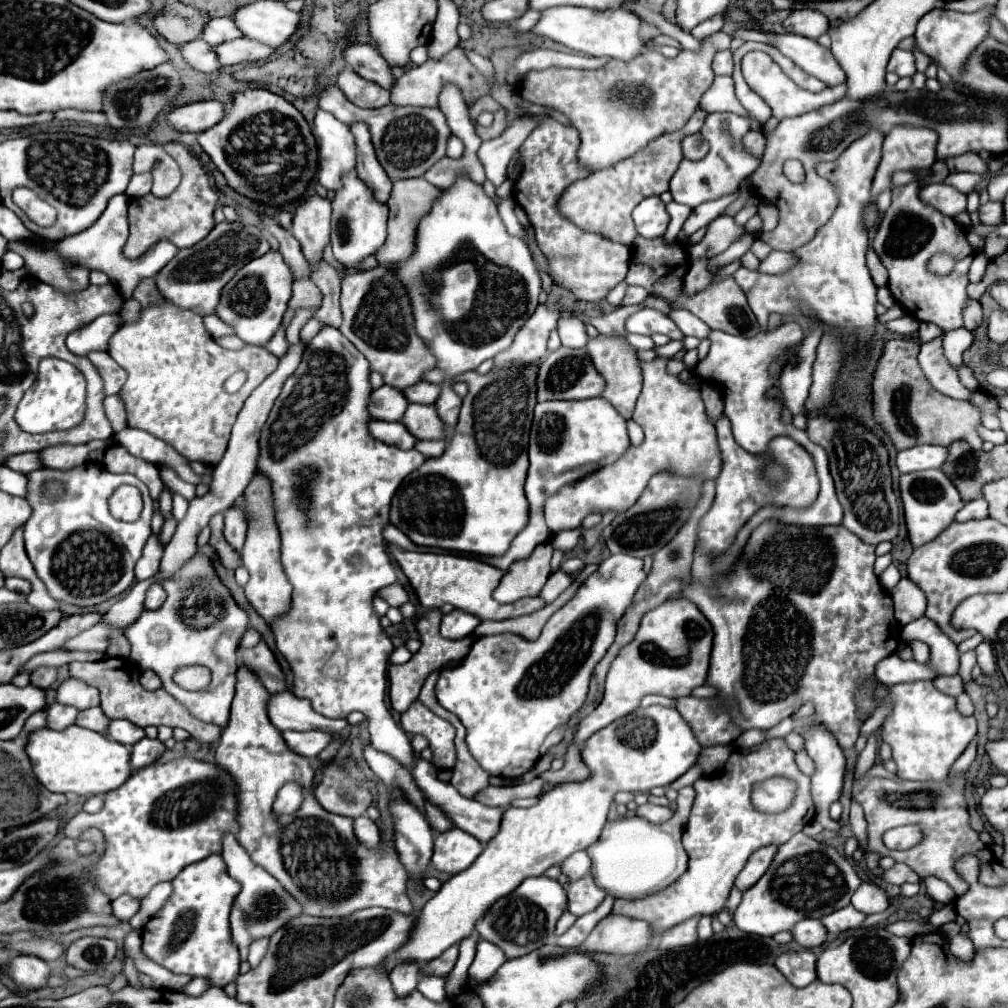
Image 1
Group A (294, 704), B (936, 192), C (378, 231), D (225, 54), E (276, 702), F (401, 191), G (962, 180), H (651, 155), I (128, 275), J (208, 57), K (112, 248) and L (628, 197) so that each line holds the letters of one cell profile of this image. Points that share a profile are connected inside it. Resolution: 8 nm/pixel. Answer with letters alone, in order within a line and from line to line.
A E
B
C
D
F
G
H L
I K
J

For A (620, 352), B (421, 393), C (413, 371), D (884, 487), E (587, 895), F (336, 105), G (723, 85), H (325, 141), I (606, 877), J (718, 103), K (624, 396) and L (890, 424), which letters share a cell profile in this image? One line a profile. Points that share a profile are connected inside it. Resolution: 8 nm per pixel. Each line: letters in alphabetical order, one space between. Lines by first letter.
A K
B
C
D
E
F
G J
H
I
L

